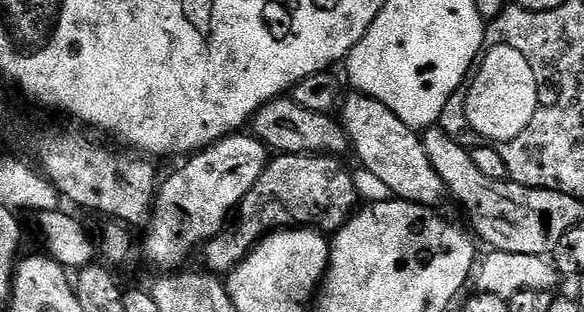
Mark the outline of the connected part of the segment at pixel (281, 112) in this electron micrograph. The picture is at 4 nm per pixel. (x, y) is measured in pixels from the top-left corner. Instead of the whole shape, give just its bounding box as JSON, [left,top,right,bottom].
[249,96,349,156]

